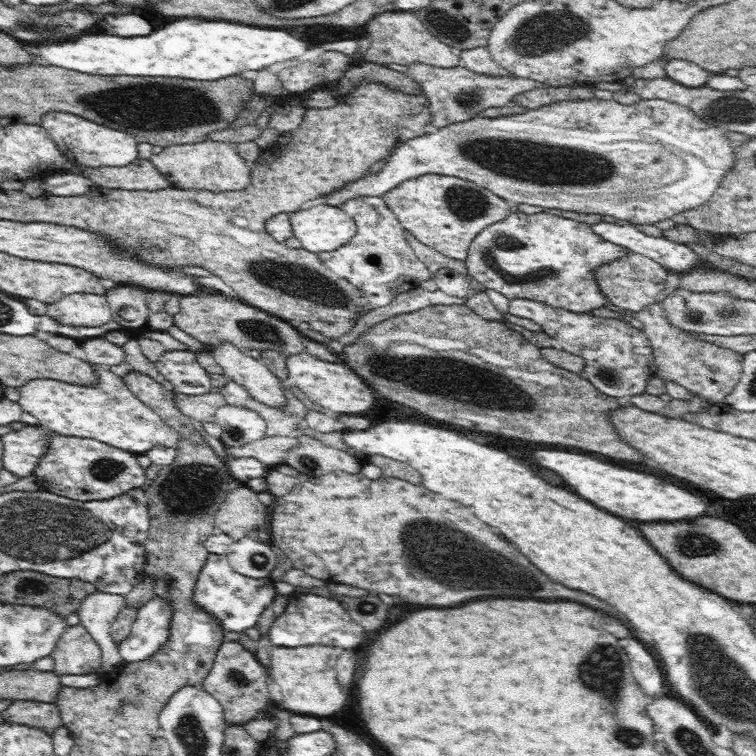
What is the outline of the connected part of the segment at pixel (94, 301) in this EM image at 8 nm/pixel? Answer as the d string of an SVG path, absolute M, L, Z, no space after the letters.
M76 293L47 306L47 315L62 324L104 326L112 320L106 296Z

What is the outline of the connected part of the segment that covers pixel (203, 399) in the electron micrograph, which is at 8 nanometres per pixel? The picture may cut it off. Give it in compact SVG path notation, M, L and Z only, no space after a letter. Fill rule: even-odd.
M214 390L201 395L187 395L174 392L174 399L177 407L186 416L202 423L215 422L218 408L227 403L220 392L214 392Z

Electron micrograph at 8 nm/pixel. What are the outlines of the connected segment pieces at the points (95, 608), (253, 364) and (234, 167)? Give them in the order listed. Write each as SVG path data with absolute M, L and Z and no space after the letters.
M97 590L94 594L88 594L77 611L80 624L101 647L100 673L115 671L123 664L118 654L118 645L111 635L111 626L124 605L125 598L122 595Z
M229 341L220 342L209 349L213 351L214 360L222 367L223 375L248 389L254 400L268 405L281 405L285 401L281 388L287 383L283 383L259 359L250 357L250 354L242 352Z
M209 138L201 143L164 147L162 152L150 156L150 162L172 187L183 191L242 191L251 181L251 164L238 155L236 144L216 142Z

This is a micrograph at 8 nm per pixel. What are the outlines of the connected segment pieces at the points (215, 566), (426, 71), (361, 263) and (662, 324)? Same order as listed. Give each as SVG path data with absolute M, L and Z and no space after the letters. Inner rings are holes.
M209 554L206 565L199 573L198 581L191 592L192 603L211 616L221 630L243 632L256 626L258 619L273 603L274 582L270 578L248 578L235 572L224 555Z
M424 64L408 65L408 73L418 82L430 101L430 128L437 130L450 124L467 122L477 118L487 108L496 108L511 104L512 98L540 87L531 79L516 76L487 76L476 74L463 67L439 68Z
M362 196L359 202L349 202L346 209L355 222L354 236L338 250L318 255L332 272L366 292L366 300L374 304L374 309L433 278L434 273L417 257L404 237L404 227L381 197Z
M654 302L646 305L639 313L632 314L639 318L644 324L643 332L647 335L654 353L654 364L658 378L679 384L687 388L692 394L700 395L712 404L722 405L724 400L736 386L741 378L743 371L743 354L712 344L710 341L702 341L698 337L692 337L690 332L685 329L678 328L668 319L665 309L661 307L660 302Z

